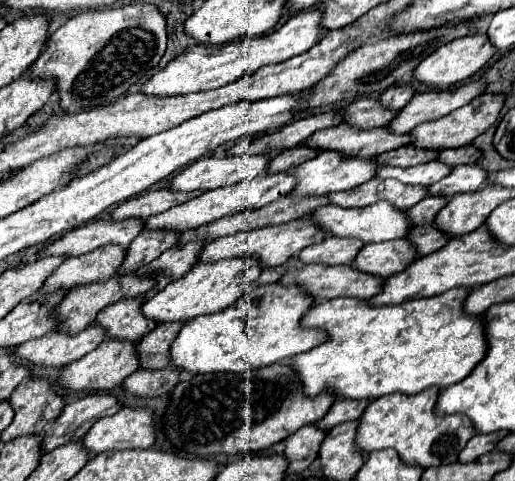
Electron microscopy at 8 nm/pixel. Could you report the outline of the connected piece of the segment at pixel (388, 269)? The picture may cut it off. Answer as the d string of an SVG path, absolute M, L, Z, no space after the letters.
M390 240L378 244L364 244L360 254L354 258L352 266L360 272L384 280L396 272L402 272L414 260L416 252L408 240Z

